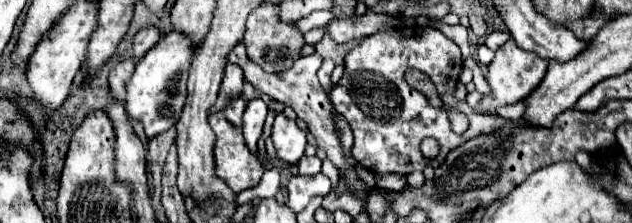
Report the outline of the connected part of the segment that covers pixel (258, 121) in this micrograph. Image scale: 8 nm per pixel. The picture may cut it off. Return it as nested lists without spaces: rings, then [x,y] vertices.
[[[252,99],[248,103],[242,127],[244,127],[244,139],[246,139],[252,153],[256,153],[256,141],[262,135],[266,115],[268,115],[268,107],[266,107],[266,103],[262,99]]]

